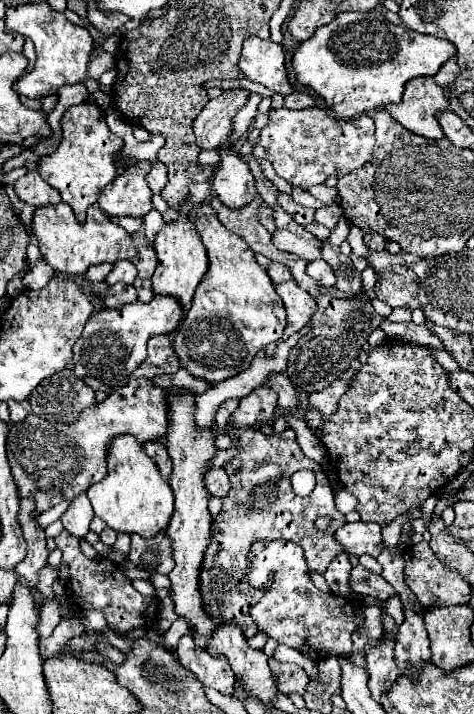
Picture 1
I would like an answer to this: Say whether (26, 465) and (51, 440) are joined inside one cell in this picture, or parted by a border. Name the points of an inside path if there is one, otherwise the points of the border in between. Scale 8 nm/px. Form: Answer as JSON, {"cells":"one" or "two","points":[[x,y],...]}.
{"cells":"one","points":[[40,451]]}

